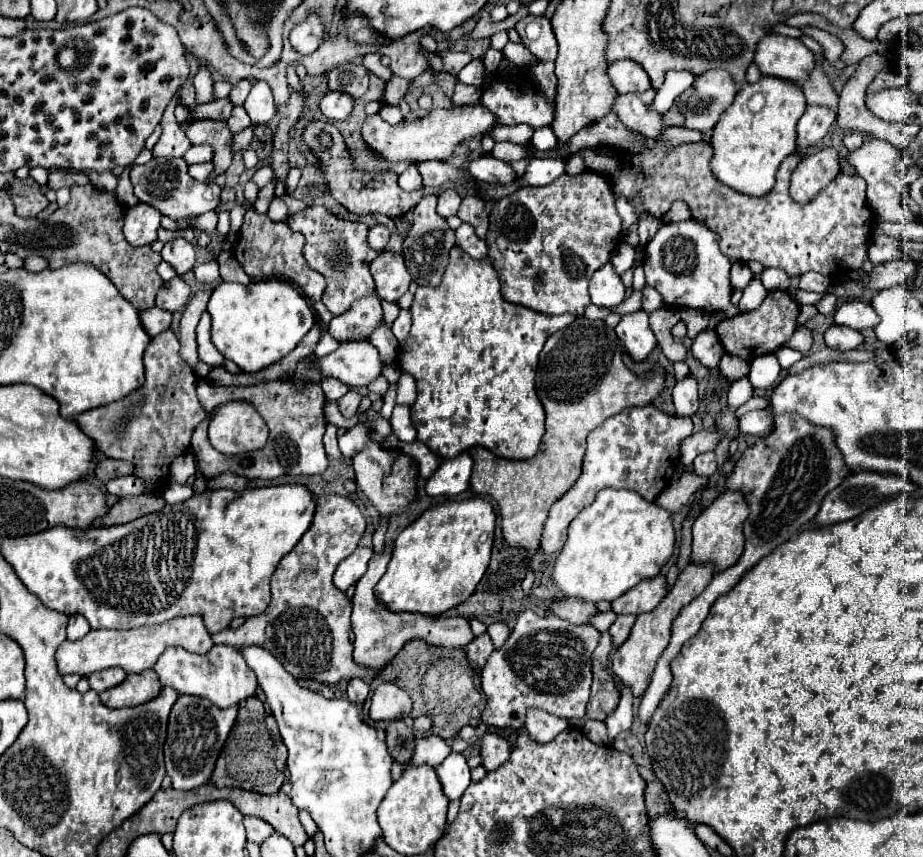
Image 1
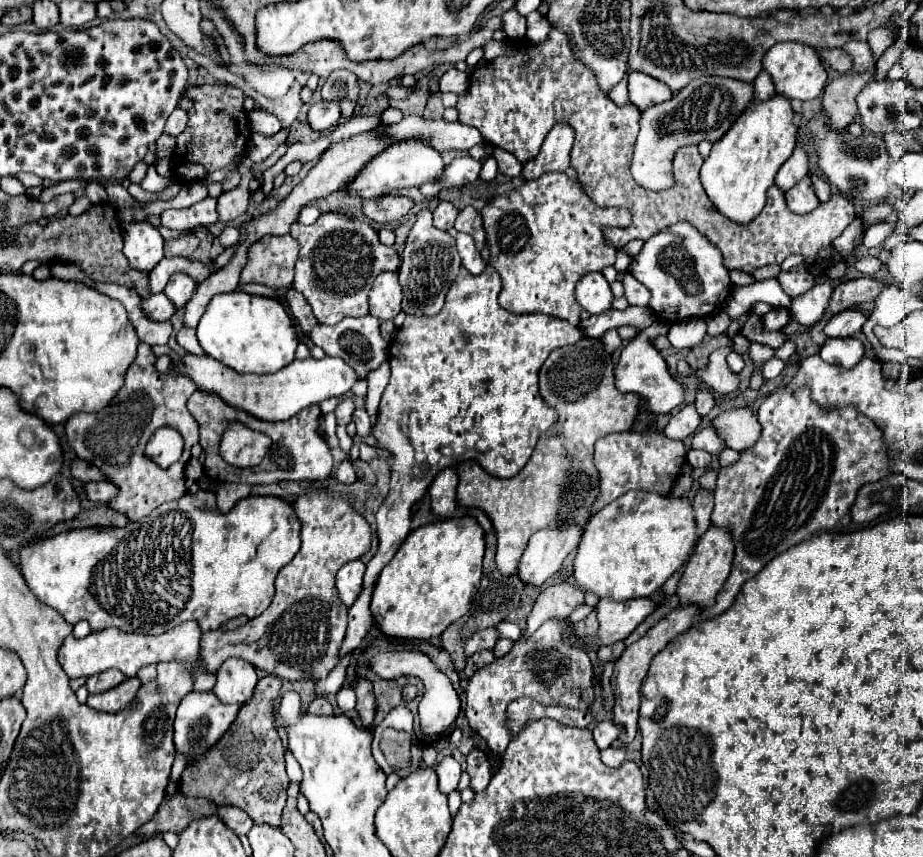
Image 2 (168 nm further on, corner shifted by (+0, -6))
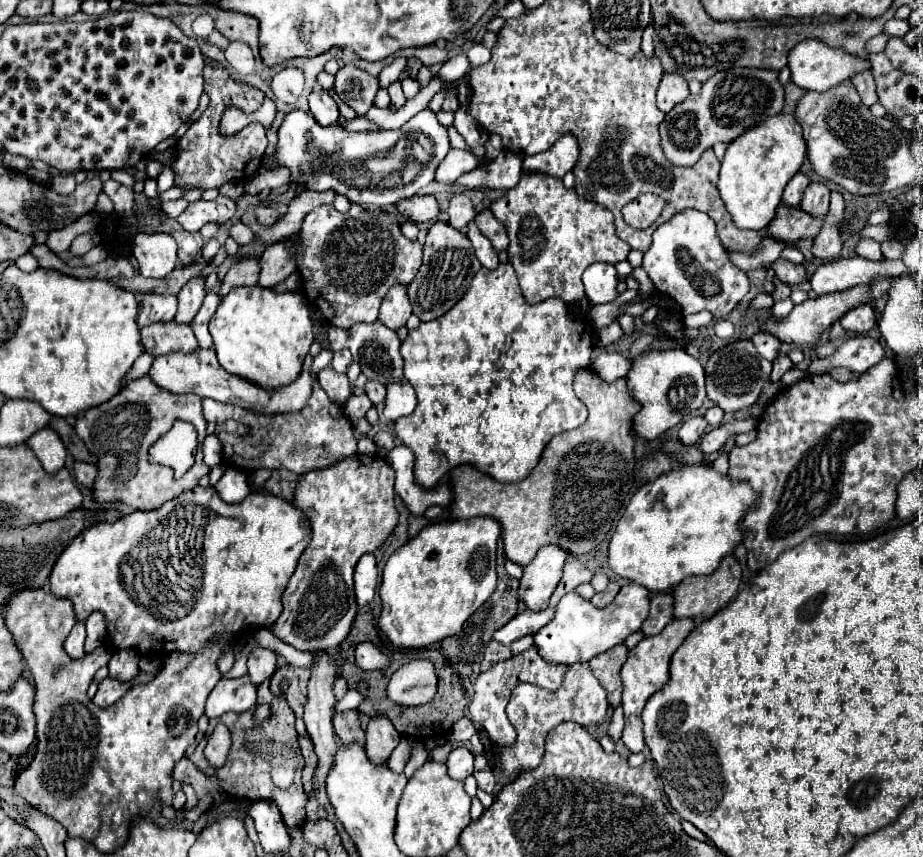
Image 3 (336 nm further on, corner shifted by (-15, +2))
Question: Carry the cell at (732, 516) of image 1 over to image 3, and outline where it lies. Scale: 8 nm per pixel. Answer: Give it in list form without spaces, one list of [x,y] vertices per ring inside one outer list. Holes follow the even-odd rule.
[[[726,556],[712,576],[692,576],[680,582],[674,590],[674,618],[692,618],[696,622],[704,618],[712,618],[720,608],[724,608],[740,590],[742,584],[742,568],[734,556]]]

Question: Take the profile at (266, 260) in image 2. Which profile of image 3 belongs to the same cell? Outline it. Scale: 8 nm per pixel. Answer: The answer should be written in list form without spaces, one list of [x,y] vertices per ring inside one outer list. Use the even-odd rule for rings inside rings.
[[[284,240],[268,246],[260,258],[260,280],[258,286],[274,288],[296,272],[296,240]],[[292,242],[292,246],[288,244]]]

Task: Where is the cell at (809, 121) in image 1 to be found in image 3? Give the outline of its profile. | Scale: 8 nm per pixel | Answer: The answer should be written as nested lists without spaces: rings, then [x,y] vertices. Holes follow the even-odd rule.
[[[798,172],[798,174],[788,182],[780,204],[788,206],[788,208],[796,208],[796,206],[800,204],[800,200],[802,200],[802,194],[804,194],[806,186],[808,186],[808,178],[806,178],[802,172]]]

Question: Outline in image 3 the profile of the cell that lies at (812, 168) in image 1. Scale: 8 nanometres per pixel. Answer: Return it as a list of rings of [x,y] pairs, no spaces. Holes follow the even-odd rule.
[[[814,182],[808,184],[800,208],[814,218],[824,218],[828,214],[828,202],[830,202],[830,190],[826,188],[826,184]]]

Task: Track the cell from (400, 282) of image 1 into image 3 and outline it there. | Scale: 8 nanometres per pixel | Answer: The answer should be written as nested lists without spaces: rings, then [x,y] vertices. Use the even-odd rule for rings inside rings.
[[[396,284],[396,288],[390,288],[388,296],[384,298],[384,304],[380,306],[378,320],[390,330],[398,330],[406,324],[410,314],[412,314],[412,304],[408,300],[406,286]]]

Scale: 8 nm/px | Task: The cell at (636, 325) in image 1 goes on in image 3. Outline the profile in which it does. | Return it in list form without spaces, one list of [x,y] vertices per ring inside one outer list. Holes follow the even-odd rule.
[[[682,348],[656,350],[638,356],[632,364],[632,370],[628,372],[626,382],[630,396],[642,406],[640,412],[632,418],[632,432],[642,440],[656,440],[666,430],[692,416],[706,400],[704,368]]]

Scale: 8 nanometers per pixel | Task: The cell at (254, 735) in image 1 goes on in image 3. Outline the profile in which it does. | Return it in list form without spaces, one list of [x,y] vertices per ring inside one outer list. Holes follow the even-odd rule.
[[[264,682],[264,684],[260,686],[260,702],[268,702],[268,704],[272,704],[272,708],[274,708],[274,716],[272,716],[270,720],[266,720],[264,724],[260,724],[260,726],[252,722],[254,710],[248,710],[248,712],[244,712],[244,714],[226,714],[226,716],[220,718],[220,722],[226,724],[228,730],[230,730],[230,734],[232,734],[232,748],[230,748],[228,758],[226,758],[226,764],[224,764],[222,768],[218,768],[218,770],[212,768],[212,766],[208,764],[208,760],[204,758],[204,746],[206,746],[206,742],[208,742],[208,734],[206,734],[206,738],[196,746],[194,754],[188,756],[188,760],[190,760],[200,772],[204,772],[206,776],[214,776],[214,774],[216,774],[218,784],[220,784],[220,788],[222,788],[224,794],[228,794],[228,796],[232,796],[232,798],[244,798],[244,800],[272,800],[272,802],[276,802],[276,806],[280,808],[280,814],[282,814],[282,818],[284,818],[284,822],[286,822],[288,826],[302,826],[304,814],[306,814],[304,806],[306,806],[306,800],[308,800],[308,798],[306,798],[306,792],[304,792],[304,788],[302,788],[304,758],[302,758],[302,754],[300,754],[298,734],[296,734],[296,728],[294,728],[294,712],[290,710],[290,706],[288,706],[284,700],[276,700],[276,698],[270,694],[268,682]]]

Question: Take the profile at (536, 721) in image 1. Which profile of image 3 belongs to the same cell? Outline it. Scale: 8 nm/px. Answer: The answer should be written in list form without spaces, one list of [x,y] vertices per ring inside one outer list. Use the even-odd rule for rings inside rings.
[[[578,662],[568,666],[564,674],[564,682],[558,690],[544,690],[534,684],[520,682],[510,696],[508,704],[508,720],[516,730],[516,740],[512,746],[500,746],[494,742],[494,748],[500,754],[500,768],[506,776],[518,776],[522,772],[530,772],[540,766],[544,756],[544,744],[546,736],[552,728],[556,728],[562,722],[576,722],[582,726],[598,726],[608,720],[608,704],[604,696],[604,688],[592,674],[592,668],[588,662]]]

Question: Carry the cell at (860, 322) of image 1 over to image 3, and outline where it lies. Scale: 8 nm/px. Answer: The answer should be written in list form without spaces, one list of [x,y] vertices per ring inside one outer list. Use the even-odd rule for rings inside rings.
[[[860,304],[852,310],[848,310],[842,318],[840,324],[846,332],[852,334],[866,334],[874,324],[876,324],[876,312],[870,304]]]

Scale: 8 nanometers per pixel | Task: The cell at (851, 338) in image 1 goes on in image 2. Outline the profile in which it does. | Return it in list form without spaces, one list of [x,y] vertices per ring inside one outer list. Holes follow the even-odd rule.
[[[827,338],[823,344],[819,356],[829,362],[843,368],[853,368],[865,354],[865,346],[857,338]]]

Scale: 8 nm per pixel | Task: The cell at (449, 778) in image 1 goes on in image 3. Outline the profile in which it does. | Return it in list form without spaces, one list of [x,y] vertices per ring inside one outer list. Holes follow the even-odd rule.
[[[464,746],[454,748],[448,754],[446,768],[448,768],[448,776],[450,778],[454,778],[454,780],[466,780],[472,774],[472,768],[474,768],[474,756],[472,756],[472,752],[468,748],[464,748]]]

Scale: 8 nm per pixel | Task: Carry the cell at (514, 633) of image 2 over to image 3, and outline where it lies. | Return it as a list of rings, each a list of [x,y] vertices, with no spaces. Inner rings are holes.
[[[640,584],[622,586],[620,594],[604,608],[596,608],[592,602],[584,600],[576,592],[564,596],[556,606],[556,616],[550,624],[540,628],[534,636],[534,646],[540,656],[552,664],[576,664],[580,660],[590,660],[618,644],[632,632],[638,632],[642,622],[648,618],[650,592]]]

